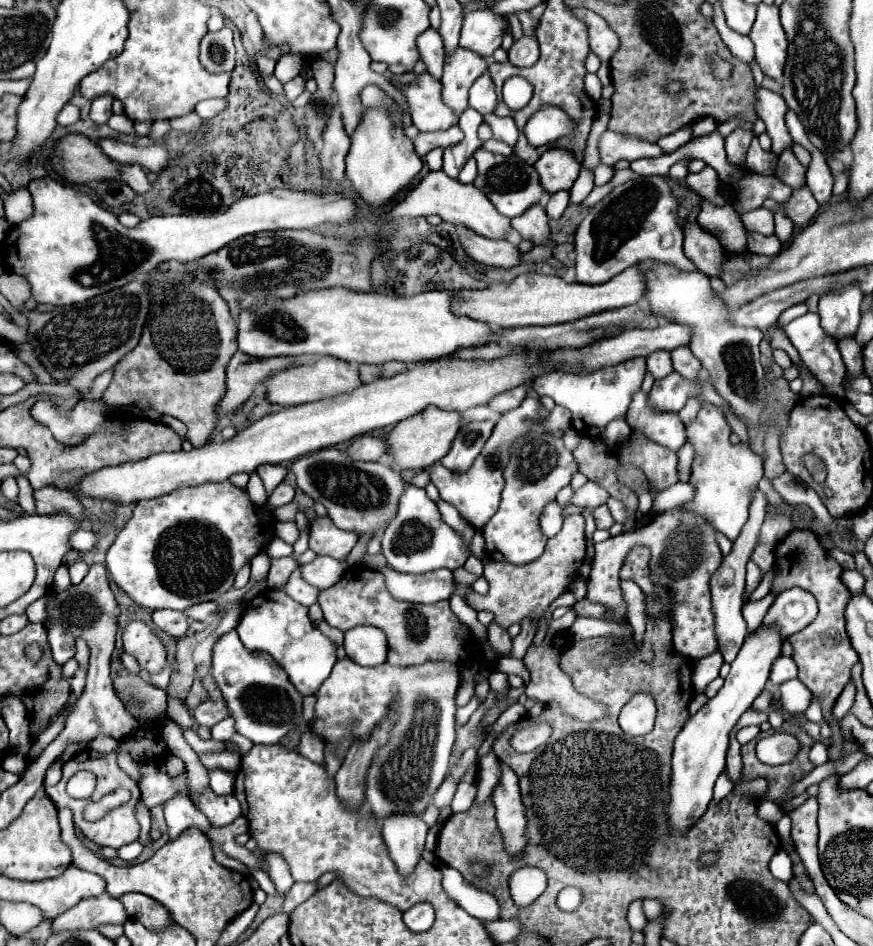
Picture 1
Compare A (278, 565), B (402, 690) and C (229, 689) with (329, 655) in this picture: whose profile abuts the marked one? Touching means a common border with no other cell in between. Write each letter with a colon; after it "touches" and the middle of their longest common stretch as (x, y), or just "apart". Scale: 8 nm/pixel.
A: touches (273, 588)
B: touches (326, 678)
C: touches (273, 660)

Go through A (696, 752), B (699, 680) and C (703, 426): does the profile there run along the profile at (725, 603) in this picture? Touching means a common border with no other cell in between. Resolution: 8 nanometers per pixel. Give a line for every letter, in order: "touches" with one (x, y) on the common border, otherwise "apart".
A: touches (739, 648)
B: touches (721, 654)
C: touches (748, 513)

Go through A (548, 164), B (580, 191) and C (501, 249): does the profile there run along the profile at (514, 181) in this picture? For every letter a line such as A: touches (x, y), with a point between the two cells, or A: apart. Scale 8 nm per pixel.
A: touches (539, 179)
B: apart
C: apart

